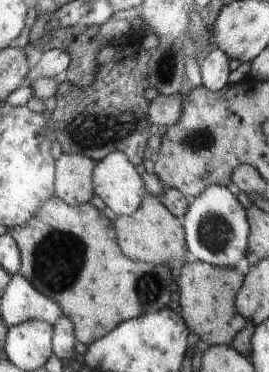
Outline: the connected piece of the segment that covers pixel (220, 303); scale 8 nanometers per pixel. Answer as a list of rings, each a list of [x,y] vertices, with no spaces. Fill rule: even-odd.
[[[202,261],[190,262],[181,267],[181,274],[178,279],[178,286],[182,292],[179,300],[182,311],[182,318],[186,319],[186,326],[190,327],[190,332],[198,334],[201,340],[210,345],[232,345],[233,338],[240,330],[244,329],[247,320],[239,314],[235,307],[235,298],[243,285],[243,275],[234,267],[219,267]]]

